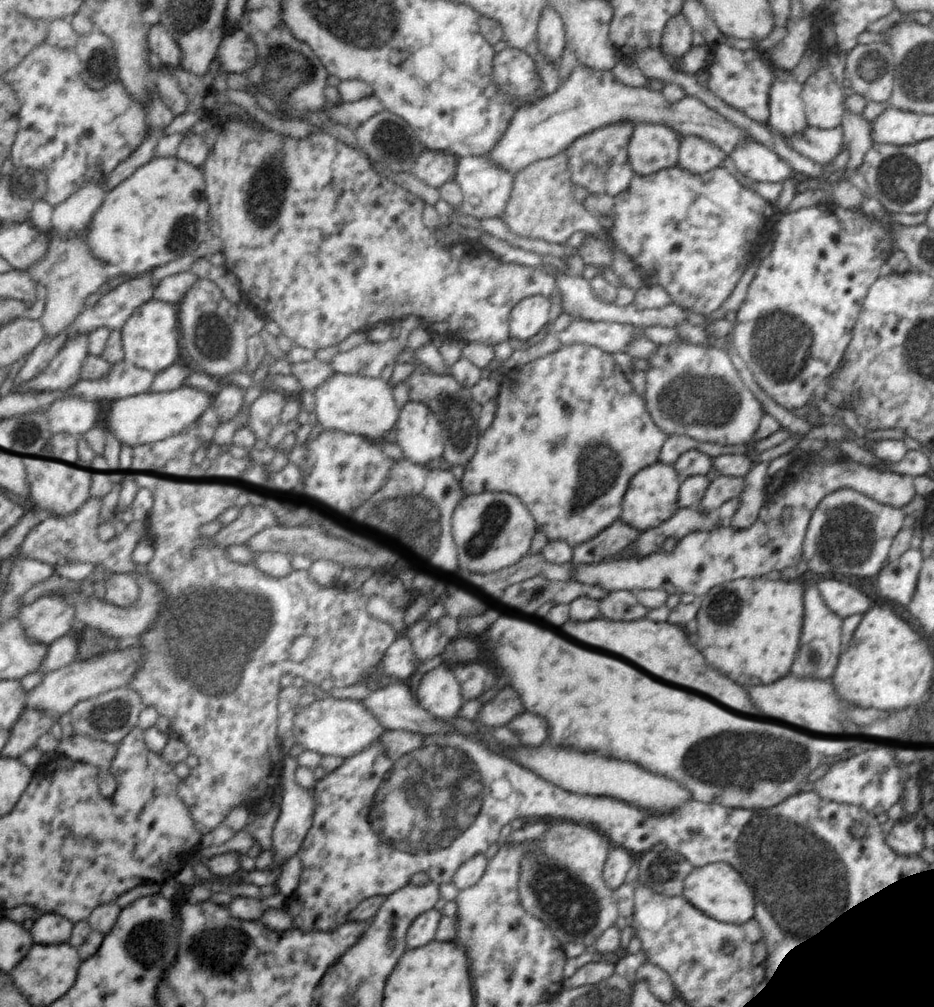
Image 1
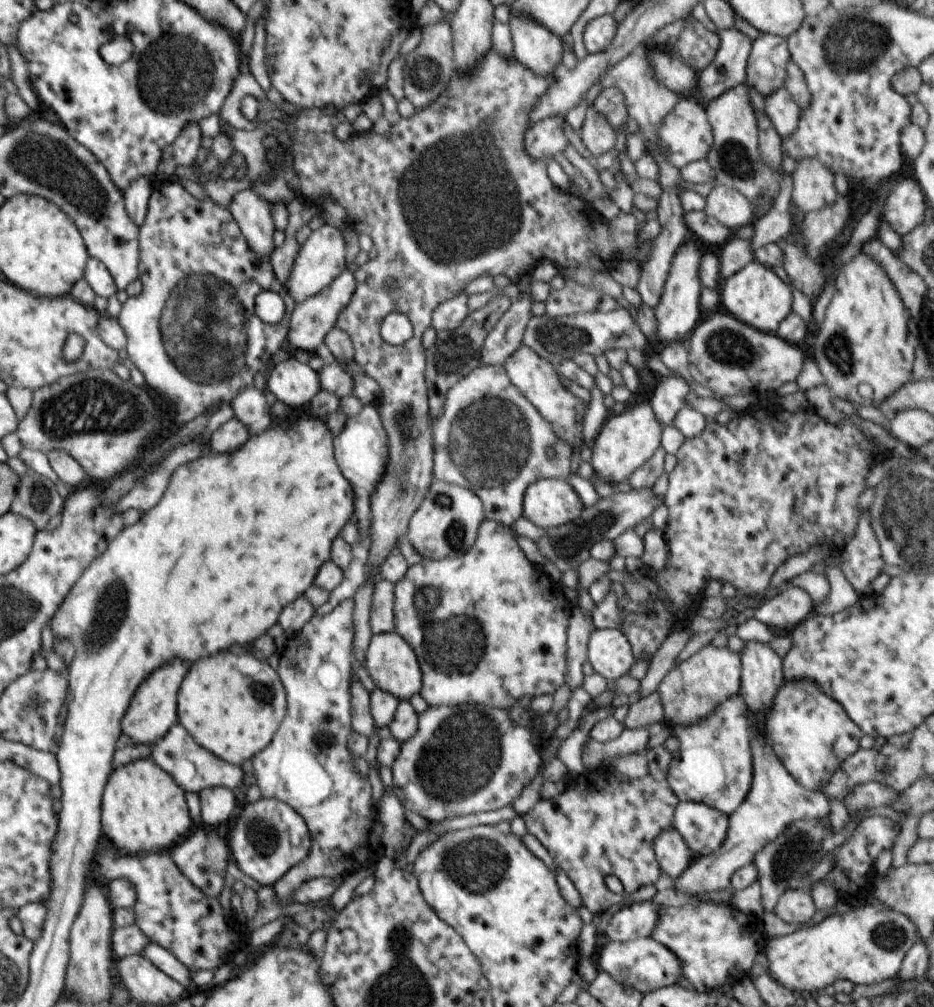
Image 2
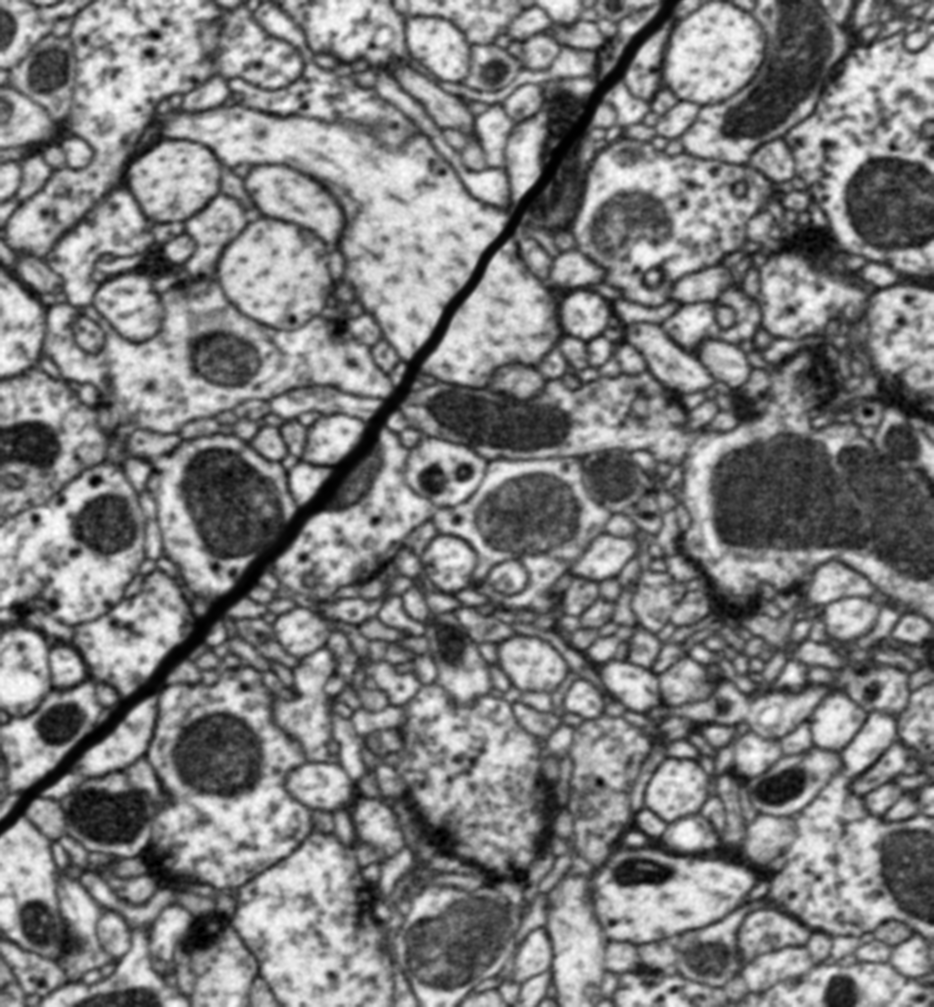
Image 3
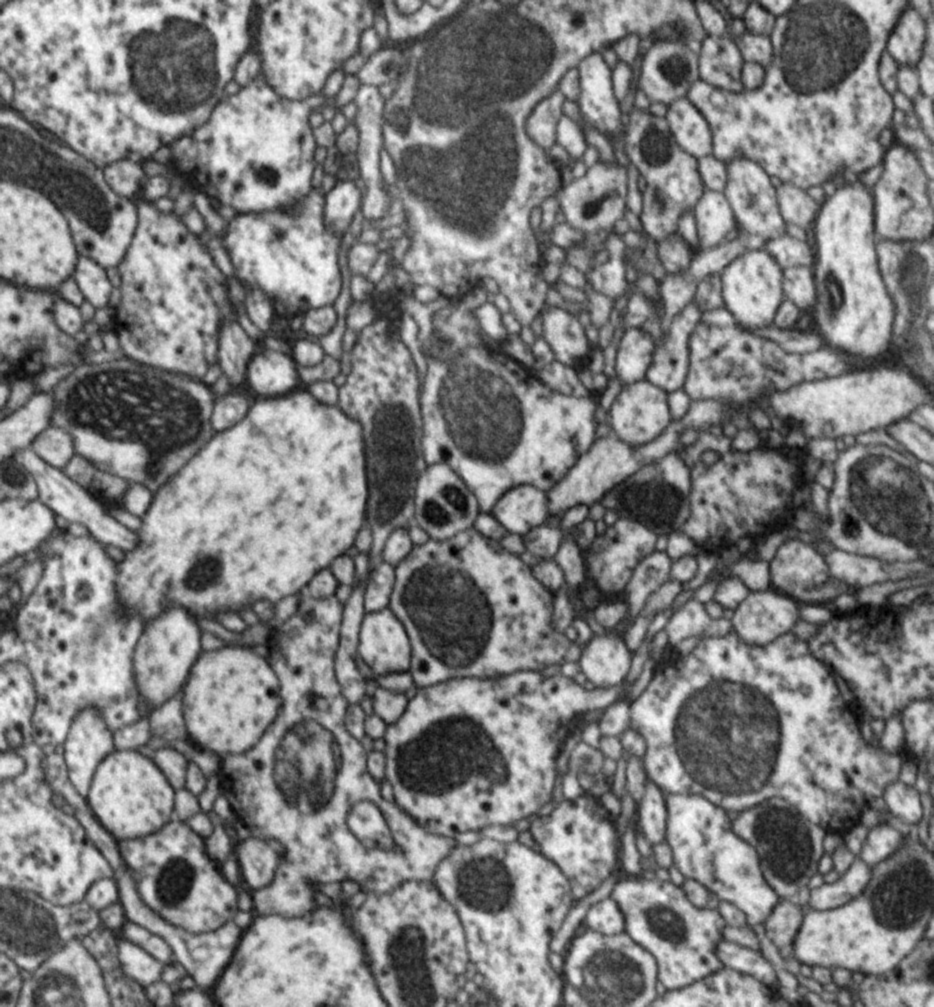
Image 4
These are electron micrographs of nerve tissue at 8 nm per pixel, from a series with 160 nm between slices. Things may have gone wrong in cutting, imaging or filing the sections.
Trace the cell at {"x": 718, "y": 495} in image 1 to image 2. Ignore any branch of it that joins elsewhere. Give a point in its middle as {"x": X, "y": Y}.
{"x": 362, "y": 722}

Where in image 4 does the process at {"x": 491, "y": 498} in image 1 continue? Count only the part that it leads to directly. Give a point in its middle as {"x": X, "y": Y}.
{"x": 444, "y": 507}

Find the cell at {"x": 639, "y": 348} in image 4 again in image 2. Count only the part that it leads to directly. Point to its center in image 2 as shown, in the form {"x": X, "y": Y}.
{"x": 678, "y": 315}

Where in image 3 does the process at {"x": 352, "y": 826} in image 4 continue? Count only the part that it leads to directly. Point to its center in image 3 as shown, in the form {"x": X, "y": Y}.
{"x": 144, "y": 445}

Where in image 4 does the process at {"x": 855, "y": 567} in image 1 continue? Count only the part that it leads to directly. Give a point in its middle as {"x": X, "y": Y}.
{"x": 258, "y": 858}

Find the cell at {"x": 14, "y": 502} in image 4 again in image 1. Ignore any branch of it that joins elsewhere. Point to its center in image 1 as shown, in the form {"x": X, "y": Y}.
{"x": 719, "y": 889}

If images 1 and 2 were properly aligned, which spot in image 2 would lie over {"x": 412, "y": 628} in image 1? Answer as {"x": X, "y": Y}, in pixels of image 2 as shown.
{"x": 366, "y": 384}

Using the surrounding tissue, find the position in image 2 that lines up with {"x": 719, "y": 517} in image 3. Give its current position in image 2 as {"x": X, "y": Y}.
{"x": 486, "y": 246}

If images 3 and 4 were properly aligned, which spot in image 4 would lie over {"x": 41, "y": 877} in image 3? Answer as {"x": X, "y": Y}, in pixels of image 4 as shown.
{"x": 849, "y": 919}

